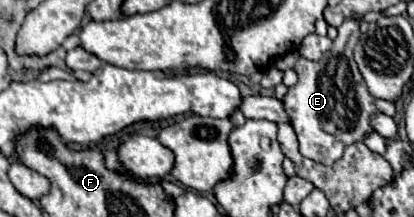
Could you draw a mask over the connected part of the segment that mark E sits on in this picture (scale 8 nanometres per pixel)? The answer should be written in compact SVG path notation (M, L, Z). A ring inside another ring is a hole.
M346 18L338 26L338 36L334 38L332 50L322 60L314 62L308 58L300 58L294 66L298 82L288 88L288 94L282 100L290 116L290 124L298 134L300 154L324 166L332 166L336 160L342 158L346 146L362 142L370 132L374 132L370 118L378 114L378 108L372 94L364 86L364 80L352 58L352 50L360 38L358 24L360 20ZM326 124L330 124L330 128Z

